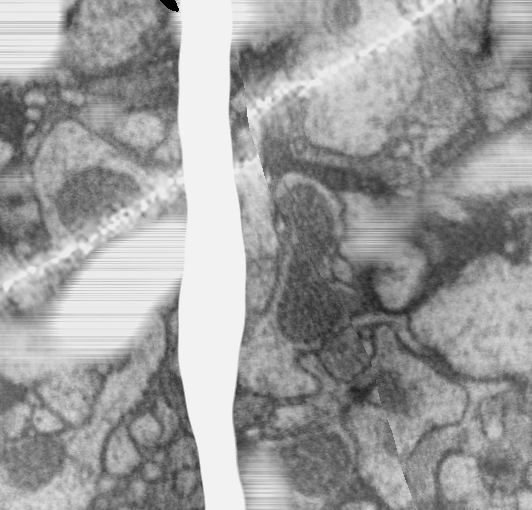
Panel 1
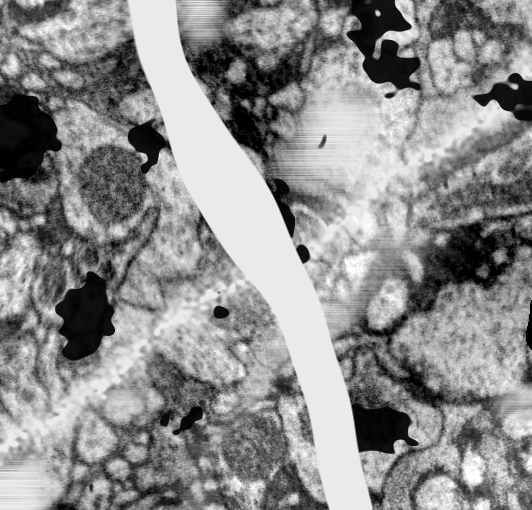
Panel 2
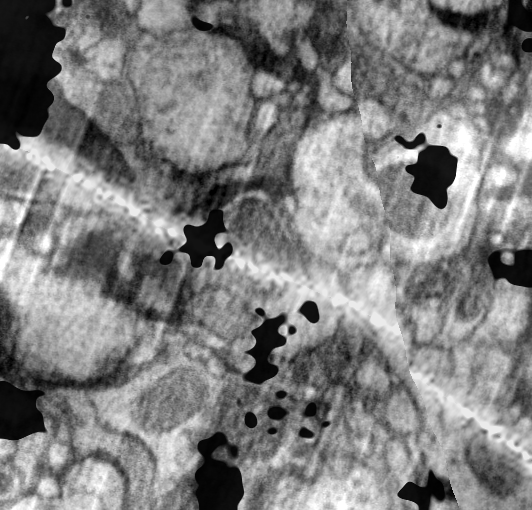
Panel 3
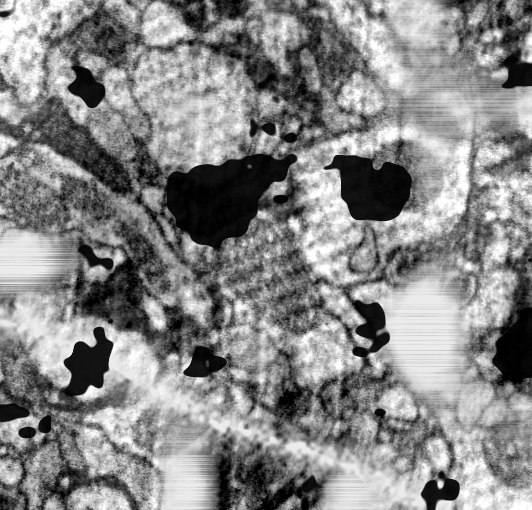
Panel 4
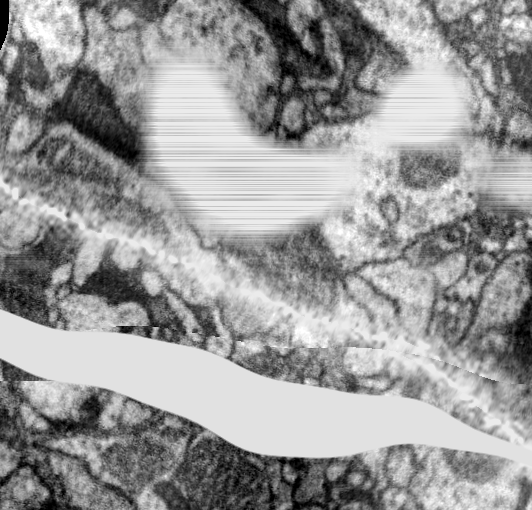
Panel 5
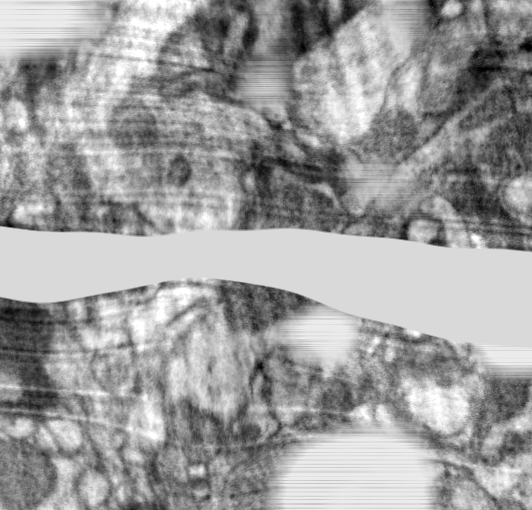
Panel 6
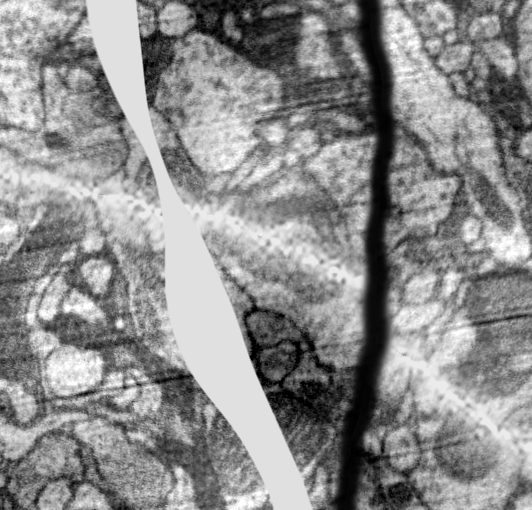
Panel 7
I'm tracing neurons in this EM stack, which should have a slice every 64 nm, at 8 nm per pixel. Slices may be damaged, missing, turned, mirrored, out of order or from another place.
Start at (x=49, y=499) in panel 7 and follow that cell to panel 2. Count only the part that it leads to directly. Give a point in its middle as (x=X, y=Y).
(x=481, y=505)

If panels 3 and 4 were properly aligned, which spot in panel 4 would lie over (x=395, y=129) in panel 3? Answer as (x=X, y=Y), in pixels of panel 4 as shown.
(x=388, y=106)

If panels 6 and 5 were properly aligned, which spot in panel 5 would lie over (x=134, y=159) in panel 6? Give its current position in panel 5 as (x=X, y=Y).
(x=432, y=185)

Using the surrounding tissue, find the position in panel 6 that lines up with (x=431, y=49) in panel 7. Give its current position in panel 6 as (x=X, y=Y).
(x=108, y=16)

